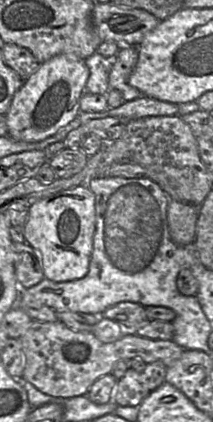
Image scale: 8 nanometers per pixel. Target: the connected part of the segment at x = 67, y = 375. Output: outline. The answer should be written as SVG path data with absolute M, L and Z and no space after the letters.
M33 320L18 339L23 355L22 377L39 391L63 399L84 396L97 379L111 373L119 360L139 357L147 364L159 361L168 367L185 350L173 340L149 339L127 332L115 342L102 343L93 333L74 331L59 320Z

